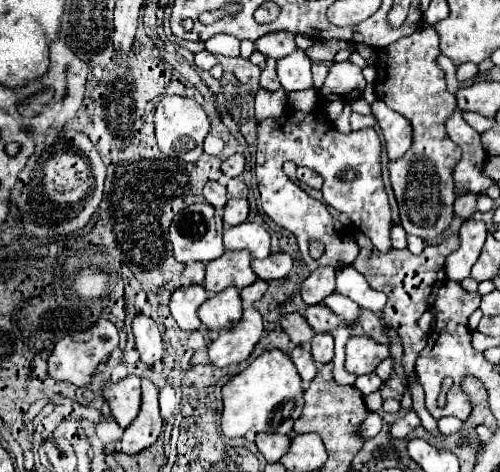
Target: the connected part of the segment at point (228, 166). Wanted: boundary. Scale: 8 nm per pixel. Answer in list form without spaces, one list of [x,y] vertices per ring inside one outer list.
[[[232,154],[222,162],[222,172],[228,178],[238,178],[244,172],[244,154]]]

